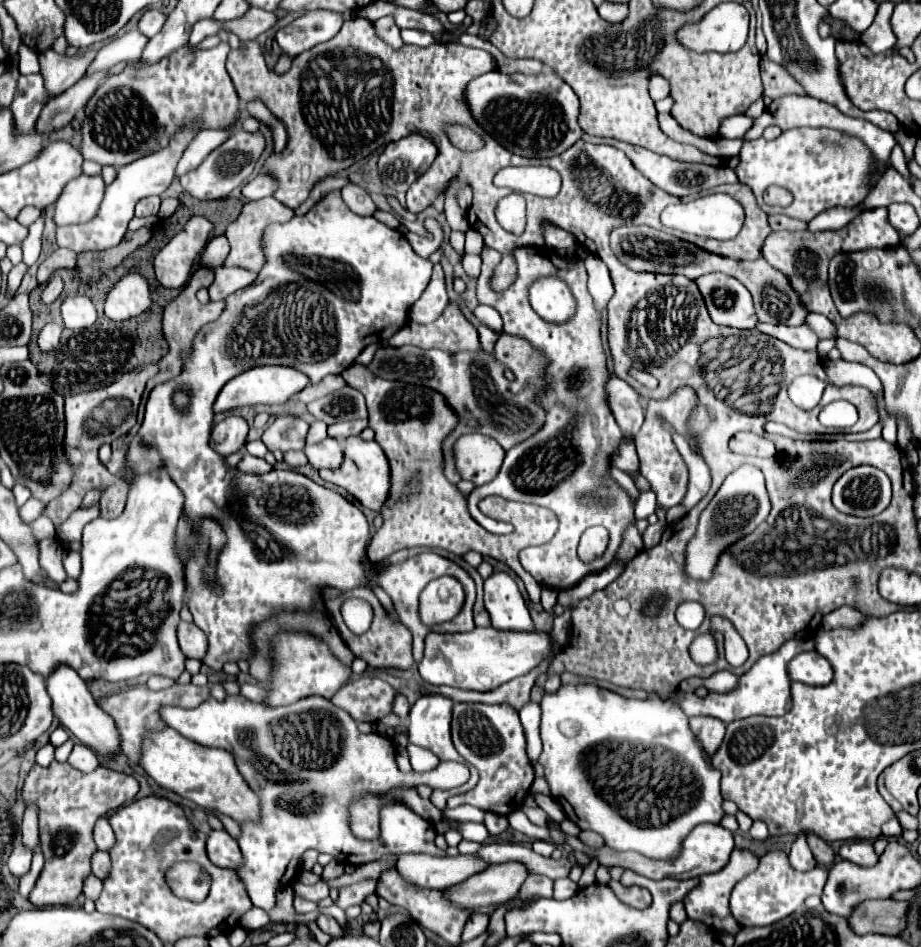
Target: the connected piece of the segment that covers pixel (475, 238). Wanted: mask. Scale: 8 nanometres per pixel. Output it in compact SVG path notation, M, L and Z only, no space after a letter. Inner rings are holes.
M473 228L467 230L467 240L465 240L465 252L479 252L483 248L483 236L475 232Z

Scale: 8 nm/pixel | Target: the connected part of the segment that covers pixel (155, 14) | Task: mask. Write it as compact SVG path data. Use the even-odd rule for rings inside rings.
M147 10L147 12L143 14L141 22L139 22L139 30L141 30L147 38L153 38L155 34L161 32L165 20L167 20L167 16L165 16L163 12L159 12L159 10Z

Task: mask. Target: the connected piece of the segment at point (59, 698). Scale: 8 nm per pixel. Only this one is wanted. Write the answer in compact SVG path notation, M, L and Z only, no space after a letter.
M59 664L59 666L53 668L53 672L47 676L47 694L51 698L53 716L77 740L81 740L83 744L95 748L103 756L111 756L111 754L115 754L119 750L119 734L115 732L115 722L111 720L111 716L107 716L107 712L103 712L97 706L97 702L93 700L85 680L79 678L77 672L71 666Z

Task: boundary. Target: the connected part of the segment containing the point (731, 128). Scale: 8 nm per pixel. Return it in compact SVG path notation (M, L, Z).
M741 114L741 116L729 116L729 118L725 118L721 122L719 134L727 136L727 138L741 138L753 126L753 122L755 122L755 118L749 118L745 114Z

